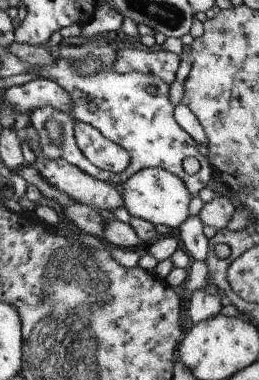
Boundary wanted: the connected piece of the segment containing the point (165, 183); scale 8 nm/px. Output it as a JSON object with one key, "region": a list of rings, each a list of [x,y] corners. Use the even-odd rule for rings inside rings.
{"region":[[[160,167],[145,168],[120,186],[124,206],[131,216],[147,220],[165,232],[175,233],[190,216],[191,192],[178,175]]]}

